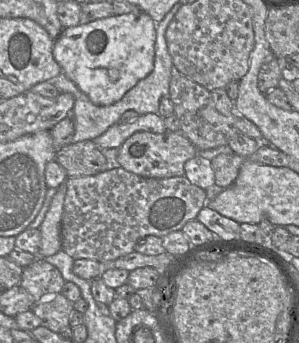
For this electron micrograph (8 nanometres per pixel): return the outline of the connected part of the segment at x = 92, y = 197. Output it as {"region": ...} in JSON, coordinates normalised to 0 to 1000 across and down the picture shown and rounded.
{"region":[[[405,484],[318,510],[227,516],[217,539],[204,729],[247,758],[355,764],[425,743],[452,732],[468,694],[495,685],[542,694],[605,671],[692,595],[686,554],[642,536],[619,510],[492,519]]]}

